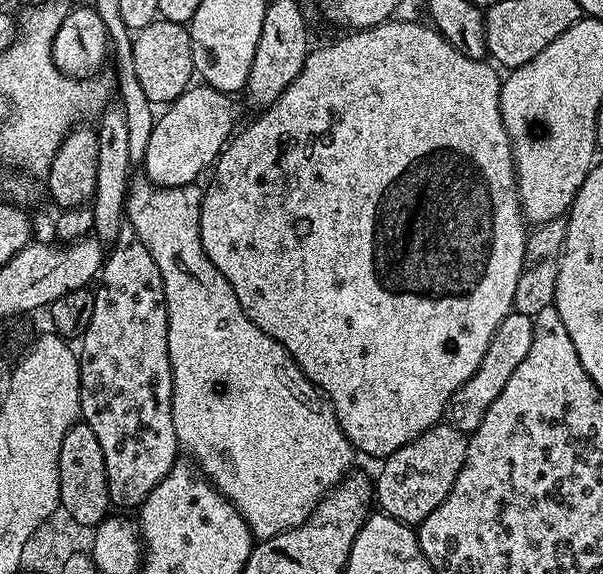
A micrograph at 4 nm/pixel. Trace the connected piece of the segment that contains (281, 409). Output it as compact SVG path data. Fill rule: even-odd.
M144 178L138 180L138 184L133 182L128 185L127 222L133 227L135 234L139 234L143 246L151 250L151 258L155 258L155 266L159 266L159 274L163 278L165 305L167 306L167 346L173 375L173 421L178 445L184 451L186 448L190 452L188 455L209 477L209 481L241 511L254 537L258 541L269 540L275 534L283 534L307 522L307 518L313 513L315 506L319 506L323 497L336 484L340 484L346 476L350 475L352 468L349 467L353 464L353 456L355 457L353 443L343 434L333 405L325 399L321 389L315 387L305 377L303 370L299 370L299 366L289 357L284 346L275 342L267 334L263 334L263 330L259 330L259 326L255 326L255 322L251 322L251 318L243 314L243 306L239 306L239 298L235 298L235 290L231 290L231 282L227 282L227 278L223 278L223 274L215 270L211 258L207 258L201 245L201 231L199 230L202 189L196 183L174 188L161 188L158 184L151 184Z

